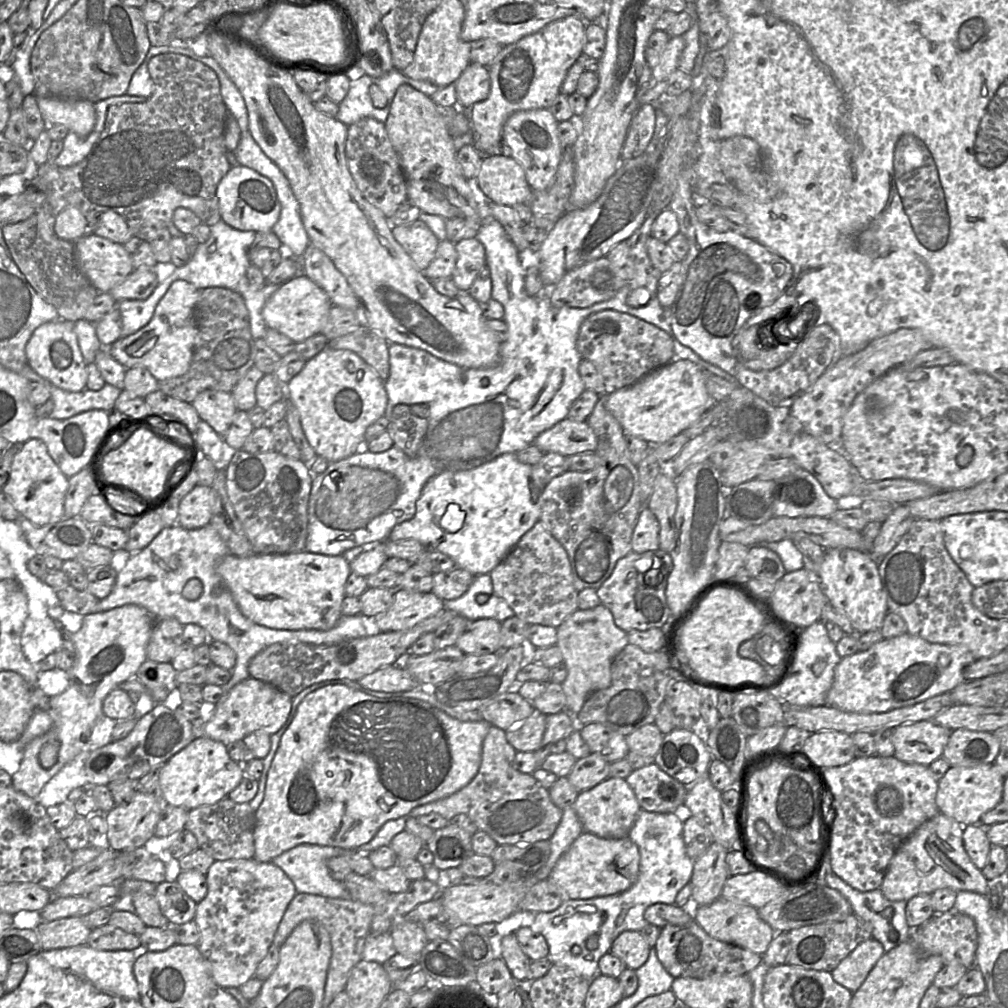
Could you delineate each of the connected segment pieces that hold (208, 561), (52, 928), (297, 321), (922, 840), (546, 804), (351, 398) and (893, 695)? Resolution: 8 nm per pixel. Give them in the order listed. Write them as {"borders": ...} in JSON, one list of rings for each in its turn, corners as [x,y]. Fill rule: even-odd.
{"borders":[[[[178,524],[165,527],[152,542],[140,552],[132,553],[125,567],[118,572],[111,593],[100,599],[95,613],[107,611],[127,604],[136,604],[146,608],[155,618],[175,618],[182,625],[198,624],[208,633],[210,640],[228,644],[236,653],[232,678],[224,686],[224,693],[239,682],[250,677],[248,664],[259,652],[276,643],[305,643],[312,645],[334,645],[354,638],[367,637],[382,633],[375,627],[376,618],[367,618],[362,614],[341,616],[330,630],[280,630],[259,625],[245,617],[223,578],[216,571],[220,560],[230,551],[219,533],[210,525],[198,529],[186,529]],[[191,579],[199,579],[203,585],[202,594],[195,600],[183,597],[182,591]],[[223,586],[223,592],[215,595],[215,588]]],[[[84,917],[59,918],[42,922],[36,928],[42,950],[87,945],[92,932]]],[[[298,274],[269,297],[262,309],[262,317],[267,328],[284,334],[294,343],[300,343],[321,332],[331,307],[327,294],[309,278]]],[[[938,813],[921,824],[898,847],[889,862],[879,889],[890,901],[907,902],[916,895],[932,894],[942,888],[987,895],[989,881],[965,851],[963,826],[956,820]]],[[[492,726],[482,744],[481,764],[476,776],[454,794],[413,808],[409,816],[437,813],[450,820],[457,814],[466,814],[478,831],[487,833],[498,845],[549,840],[563,810],[551,801],[548,789],[540,785],[532,774],[521,773],[515,768],[516,752],[507,741],[506,732]]],[[[327,346],[286,384],[285,400],[298,411],[303,433],[316,455],[334,462],[356,453],[366,428],[384,415],[388,400],[384,382],[354,352]]],[[[907,632],[884,638],[867,650],[841,658],[825,705],[856,713],[880,713],[914,705],[950,692],[965,681],[963,669],[975,659],[962,644],[930,643]]]]}

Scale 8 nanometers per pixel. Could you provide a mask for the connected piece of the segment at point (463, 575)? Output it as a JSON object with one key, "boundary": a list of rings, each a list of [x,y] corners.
{"boundary":[[[454,570],[433,574],[432,593],[445,600],[454,600],[461,597],[470,587],[475,576],[467,570]]]}

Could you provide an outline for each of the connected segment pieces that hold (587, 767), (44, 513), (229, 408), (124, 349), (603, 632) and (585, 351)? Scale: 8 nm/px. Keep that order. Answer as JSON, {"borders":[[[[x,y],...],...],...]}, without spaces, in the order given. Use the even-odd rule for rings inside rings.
{"borders":[[[[597,753],[578,759],[567,776],[570,784],[580,793],[609,778],[610,763]]],[[[32,438],[18,446],[2,490],[8,495],[20,517],[37,525],[46,525],[65,517],[64,501],[68,487],[68,477],[50,456],[46,444],[41,439]]],[[[206,389],[191,403],[200,419],[206,421],[219,435],[224,436],[238,411],[231,393]]],[[[184,280],[174,281],[157,304],[150,322],[137,332],[118,339],[108,349],[110,355],[126,369],[144,367],[163,381],[184,375],[190,368],[198,328],[195,306],[199,290]]],[[[599,604],[588,610],[577,609],[557,627],[557,643],[563,655],[563,662],[567,666],[567,677],[561,684],[566,696],[566,710],[577,715],[582,709],[588,696],[598,690],[611,685],[611,665],[615,657],[629,644],[628,633],[616,626],[611,611]]],[[[616,310],[597,312],[583,321],[577,350],[582,359],[592,362],[602,375],[606,394],[633,385],[674,359],[674,344],[668,333],[645,320]]]]}

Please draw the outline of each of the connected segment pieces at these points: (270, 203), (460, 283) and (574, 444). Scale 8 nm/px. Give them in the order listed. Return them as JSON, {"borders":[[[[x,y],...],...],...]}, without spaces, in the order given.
{"borders":[[[[234,165],[217,187],[218,209],[221,220],[241,231],[269,232],[280,215],[280,203],[273,183],[255,170]]],[[[477,238],[455,243],[457,262],[451,279],[460,292],[469,292],[481,270],[487,265],[486,250]]],[[[566,418],[541,432],[533,444],[544,453],[555,452],[571,456],[594,452],[598,440],[586,421],[579,422]]]]}

